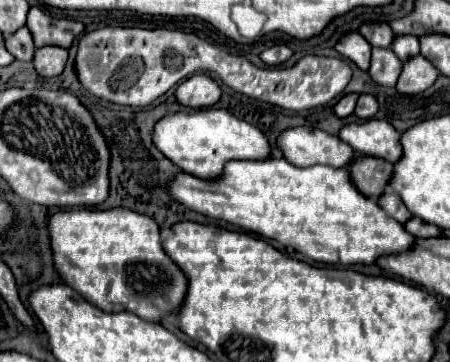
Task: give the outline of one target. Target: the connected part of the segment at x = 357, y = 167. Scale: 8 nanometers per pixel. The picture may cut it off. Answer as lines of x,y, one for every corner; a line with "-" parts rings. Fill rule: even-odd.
357,156
349,168
359,192
373,200
377,200
385,192
389,176
393,176
393,164
371,156

